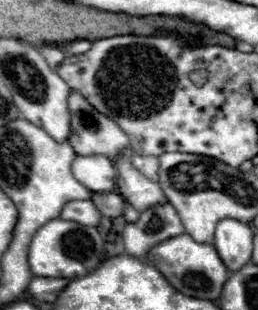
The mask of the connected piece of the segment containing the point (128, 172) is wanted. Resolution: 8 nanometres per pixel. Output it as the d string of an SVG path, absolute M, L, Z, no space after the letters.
M128 155L120 157L116 169L118 169L118 191L136 211L144 211L144 207L152 207L152 203L168 203L166 195L160 191L160 185L138 173L132 167Z

